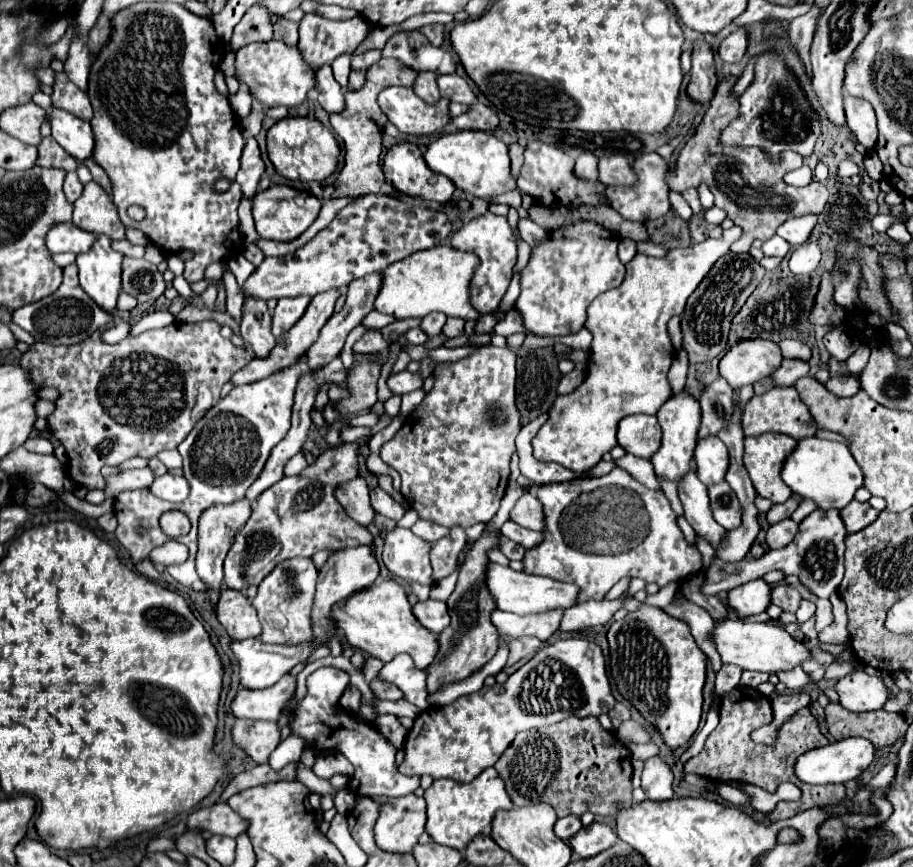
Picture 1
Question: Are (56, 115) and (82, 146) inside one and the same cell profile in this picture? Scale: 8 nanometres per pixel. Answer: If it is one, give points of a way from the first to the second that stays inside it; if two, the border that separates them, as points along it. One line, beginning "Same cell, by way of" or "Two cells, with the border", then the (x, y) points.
Same cell, by way of (65, 119)

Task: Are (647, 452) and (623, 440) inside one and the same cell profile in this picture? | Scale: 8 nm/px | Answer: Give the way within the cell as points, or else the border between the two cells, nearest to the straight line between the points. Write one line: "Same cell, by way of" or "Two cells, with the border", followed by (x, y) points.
Same cell, by way of (635, 444)

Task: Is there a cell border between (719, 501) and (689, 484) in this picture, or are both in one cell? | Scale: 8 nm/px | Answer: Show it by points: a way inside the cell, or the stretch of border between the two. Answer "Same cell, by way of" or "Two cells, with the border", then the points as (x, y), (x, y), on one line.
Two cells, with the border (707, 486), (710, 507), (714, 519), (722, 527), (724, 527), (724, 529), (726, 529), (727, 532)

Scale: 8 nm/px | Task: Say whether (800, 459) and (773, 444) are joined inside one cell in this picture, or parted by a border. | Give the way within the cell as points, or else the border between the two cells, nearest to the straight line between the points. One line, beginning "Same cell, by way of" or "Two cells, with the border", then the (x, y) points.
Two cells, with the border (794, 495), (792, 489), (783, 482), (781, 470), (786, 457), (791, 454), (793, 448), (797, 445), (797, 440)

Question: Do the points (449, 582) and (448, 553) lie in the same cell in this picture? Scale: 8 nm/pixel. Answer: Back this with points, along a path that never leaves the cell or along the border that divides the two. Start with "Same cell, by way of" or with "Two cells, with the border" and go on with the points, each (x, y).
Two cells, with the border (433, 584), (440, 582), (444, 578), (454, 573), (458, 565), (459, 557), (461, 554), (463, 554)

